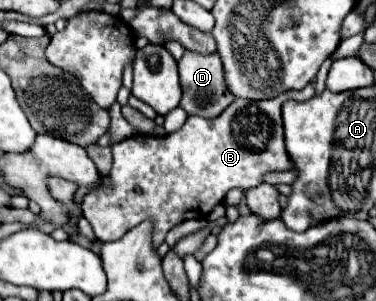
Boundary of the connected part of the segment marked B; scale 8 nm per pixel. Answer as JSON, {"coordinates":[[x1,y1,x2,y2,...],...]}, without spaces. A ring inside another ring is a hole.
{"coordinates":[[313,84,299,92,285,92,271,100,233,100,221,116,207,120,189,116,187,122,167,136,137,134,111,146,113,166,109,190,91,190,81,200,83,216,93,226,97,240,123,238,125,232,149,220,153,224,153,246,161,246,165,234,183,220,207,218,233,188,247,192,259,186,261,176,275,170,291,170,291,160,283,148,281,106,287,100,309,100,315,96],[141,188,141,194,135,192]]}

